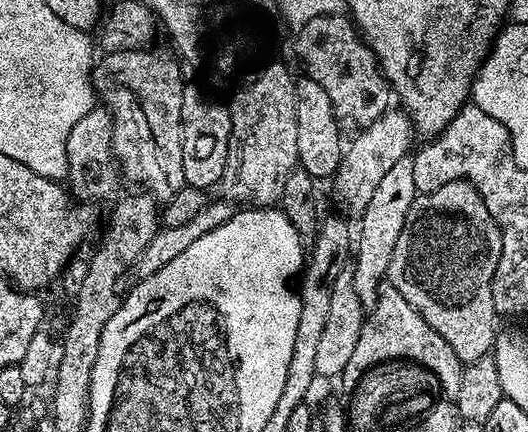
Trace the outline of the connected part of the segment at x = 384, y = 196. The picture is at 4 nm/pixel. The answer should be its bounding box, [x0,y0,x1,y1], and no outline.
[352,158,416,310]

